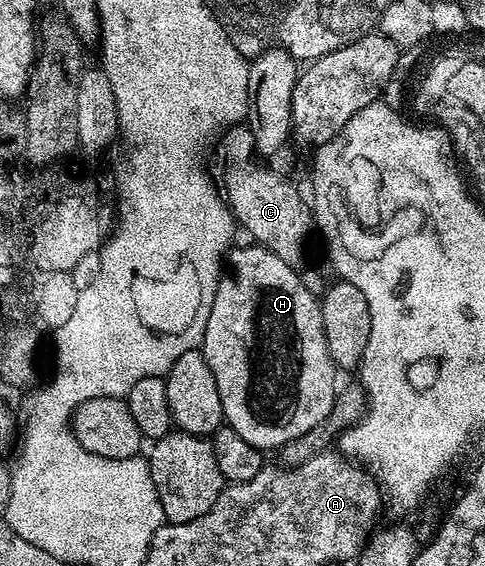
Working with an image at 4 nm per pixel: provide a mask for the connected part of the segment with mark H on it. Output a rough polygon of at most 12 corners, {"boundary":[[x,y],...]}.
{"boundary":[[234,247],[199,351],[224,423],[281,448],[332,414],[320,299]]}

